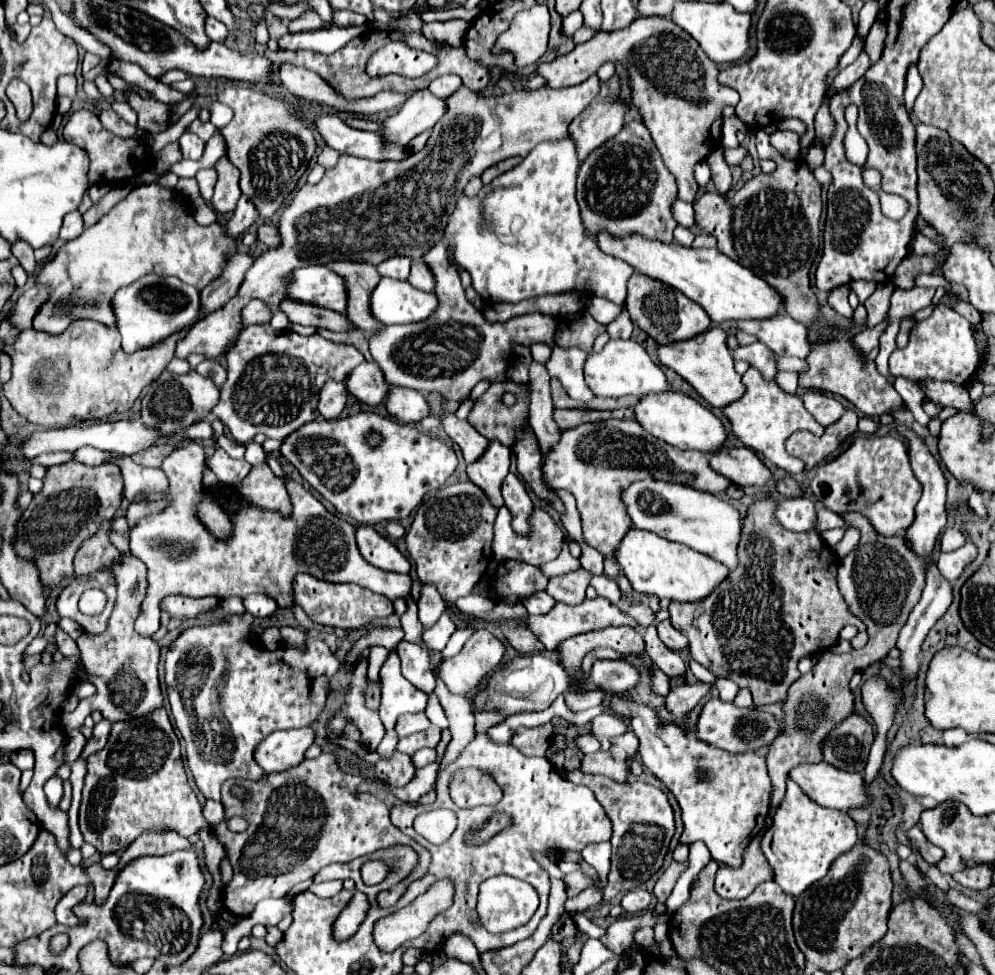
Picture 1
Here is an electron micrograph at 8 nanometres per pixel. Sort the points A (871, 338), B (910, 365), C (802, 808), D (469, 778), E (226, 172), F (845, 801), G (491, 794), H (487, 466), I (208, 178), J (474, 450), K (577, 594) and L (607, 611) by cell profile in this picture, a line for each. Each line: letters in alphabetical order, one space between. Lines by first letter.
A
B
C
D G
E
F
H
I
J
K
L

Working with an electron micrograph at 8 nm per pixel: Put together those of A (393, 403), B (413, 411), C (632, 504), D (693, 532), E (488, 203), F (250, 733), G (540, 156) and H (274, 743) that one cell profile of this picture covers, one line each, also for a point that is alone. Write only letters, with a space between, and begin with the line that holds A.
A B
C D
E G
F
H

